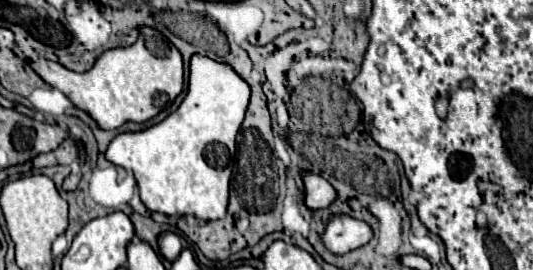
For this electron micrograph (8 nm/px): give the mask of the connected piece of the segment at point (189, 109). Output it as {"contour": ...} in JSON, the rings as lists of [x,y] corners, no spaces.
{"contour":[[[193,55],[187,95],[179,109],[145,131],[117,135],[105,157],[113,165],[133,171],[147,209],[165,215],[195,215],[205,221],[223,219],[235,159],[235,137],[247,103],[249,87],[231,67],[205,55]]]}

